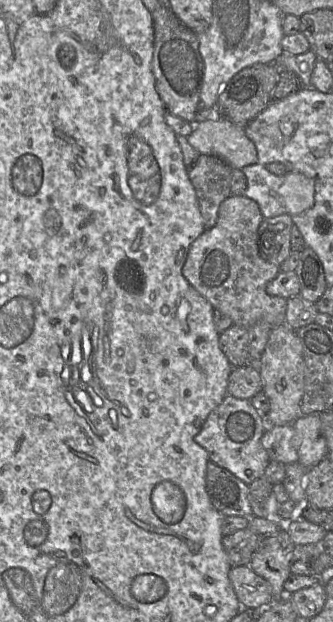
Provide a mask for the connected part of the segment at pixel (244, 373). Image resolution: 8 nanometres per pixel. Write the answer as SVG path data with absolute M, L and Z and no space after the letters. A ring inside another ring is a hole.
M256 365L232 368L227 385L228 395L250 400L263 391L263 381Z

